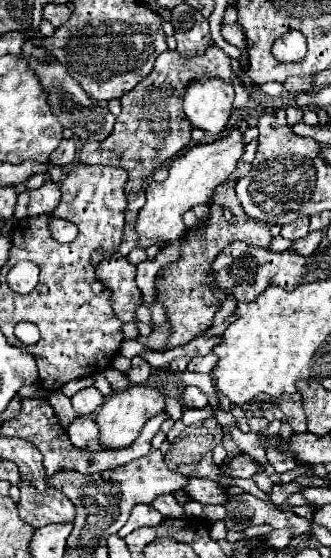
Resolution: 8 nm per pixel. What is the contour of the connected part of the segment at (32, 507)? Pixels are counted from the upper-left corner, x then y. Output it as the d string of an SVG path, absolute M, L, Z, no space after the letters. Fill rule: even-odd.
M21 478L19 492L21 492L21 500L17 504L19 514L33 528L45 526L49 522L73 522L75 520L73 502L65 494L55 490L53 486L39 492L29 482L25 482L25 478Z

